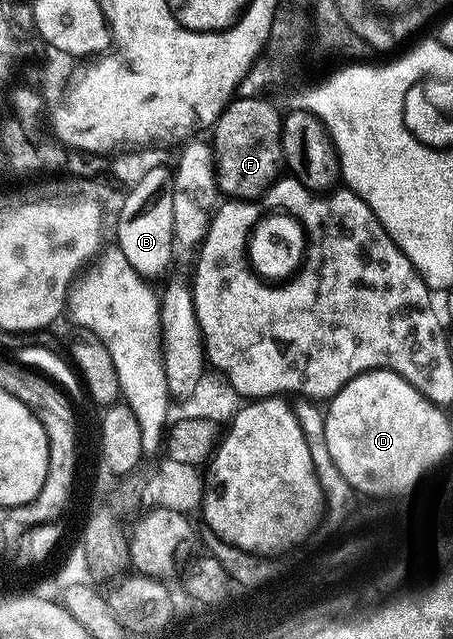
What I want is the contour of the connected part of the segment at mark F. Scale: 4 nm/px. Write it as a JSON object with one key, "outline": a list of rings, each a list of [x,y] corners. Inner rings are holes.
{"outline":[[[237,97],[225,108],[211,128],[217,190],[222,196],[257,201],[277,182],[283,171],[282,118],[282,112],[277,112],[265,97]]]}

